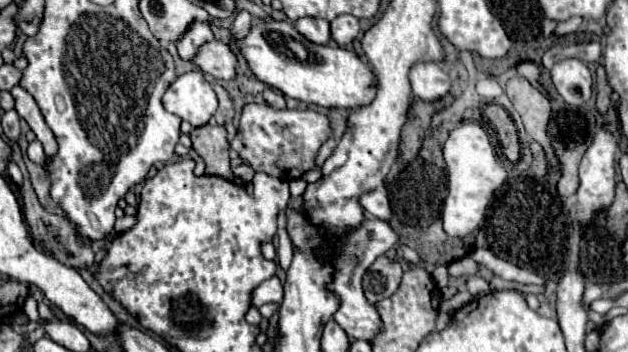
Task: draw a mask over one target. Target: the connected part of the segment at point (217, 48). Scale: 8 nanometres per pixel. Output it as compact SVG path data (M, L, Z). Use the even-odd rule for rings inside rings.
M223 41L205 43L195 59L195 65L215 79L235 79L237 77L237 55Z

